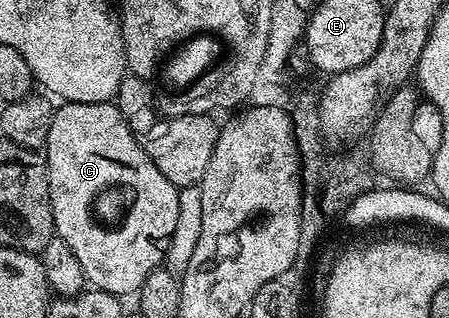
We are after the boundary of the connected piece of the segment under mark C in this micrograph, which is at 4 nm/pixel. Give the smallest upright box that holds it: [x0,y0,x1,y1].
[45,101,179,296]

